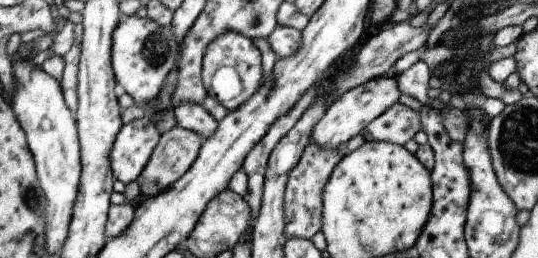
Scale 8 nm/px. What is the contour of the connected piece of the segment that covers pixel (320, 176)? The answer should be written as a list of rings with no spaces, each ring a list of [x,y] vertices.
[[[310,141],[304,146],[298,163],[288,173],[283,193],[283,234],[286,239],[310,240],[316,231],[320,231],[323,187],[334,166],[346,153],[344,147],[327,150]]]

